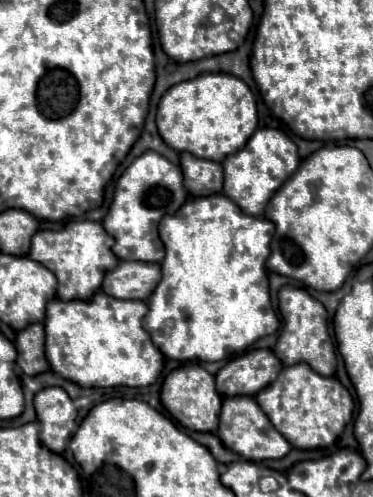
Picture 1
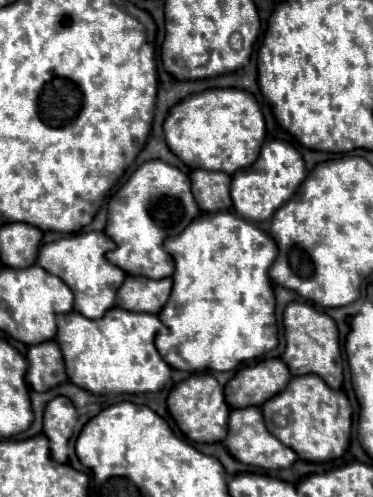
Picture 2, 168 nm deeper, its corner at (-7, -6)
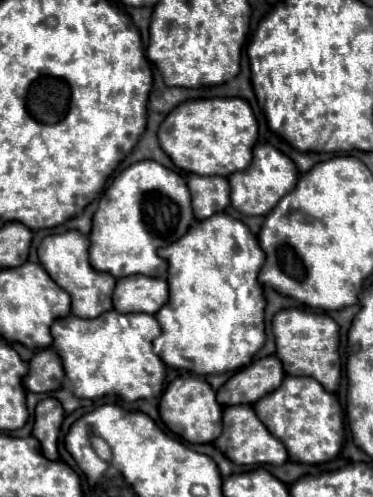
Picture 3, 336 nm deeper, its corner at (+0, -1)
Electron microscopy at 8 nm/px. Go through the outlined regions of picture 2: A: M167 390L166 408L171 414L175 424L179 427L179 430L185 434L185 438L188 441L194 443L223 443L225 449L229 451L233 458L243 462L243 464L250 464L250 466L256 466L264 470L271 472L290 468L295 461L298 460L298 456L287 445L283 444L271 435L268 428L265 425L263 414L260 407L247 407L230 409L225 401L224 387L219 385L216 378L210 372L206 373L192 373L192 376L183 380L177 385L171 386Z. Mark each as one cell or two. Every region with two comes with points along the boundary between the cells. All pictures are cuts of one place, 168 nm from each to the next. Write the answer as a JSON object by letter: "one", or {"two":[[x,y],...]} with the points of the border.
{"A":{"two":[[230,409],[227,416],[227,433],[221,442]]}}

